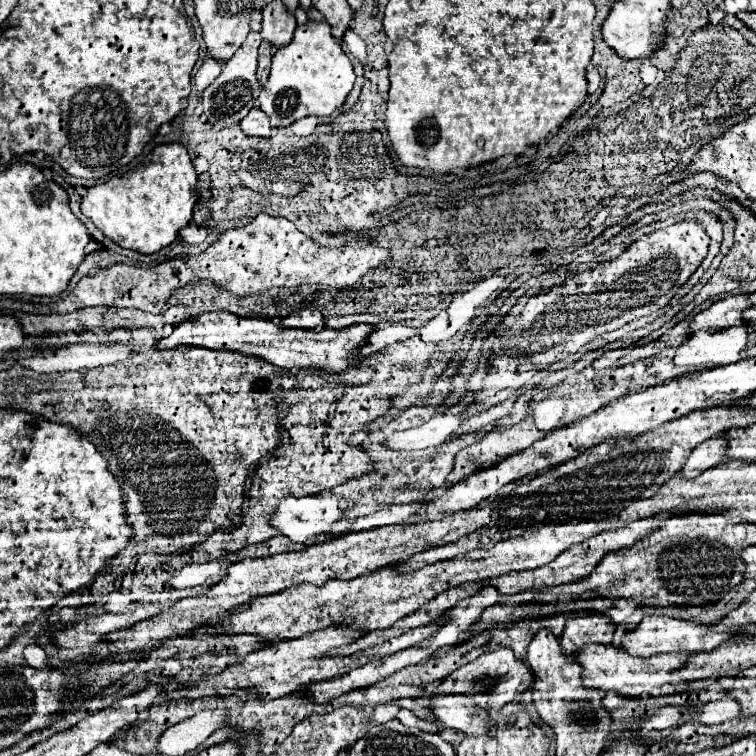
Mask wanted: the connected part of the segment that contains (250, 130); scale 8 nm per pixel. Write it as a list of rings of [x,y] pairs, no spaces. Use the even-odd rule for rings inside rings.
[[[260,108],[250,110],[248,116],[240,122],[240,126],[242,126],[242,130],[244,130],[248,136],[262,136],[262,138],[266,138],[266,136],[270,136],[270,132],[272,132],[270,120],[268,120],[268,116],[266,116]]]

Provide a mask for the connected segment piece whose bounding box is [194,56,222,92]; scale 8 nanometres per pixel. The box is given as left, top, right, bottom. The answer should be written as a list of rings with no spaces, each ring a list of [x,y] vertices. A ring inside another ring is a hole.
[[[206,56],[204,64],[198,68],[198,72],[196,72],[196,76],[194,76],[194,80],[196,80],[196,90],[202,92],[204,88],[208,88],[208,84],[214,82],[214,78],[220,74],[220,70],[222,70],[222,64],[220,64],[218,60],[214,60],[212,56]]]

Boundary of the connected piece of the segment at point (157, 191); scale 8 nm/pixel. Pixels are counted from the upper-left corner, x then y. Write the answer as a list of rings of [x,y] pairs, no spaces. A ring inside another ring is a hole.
[[[180,142],[160,144],[145,157],[142,164],[128,173],[88,188],[88,194],[82,200],[82,214],[118,246],[152,254],[172,244],[180,228],[188,226],[192,220],[192,208],[198,200],[196,182],[198,174],[186,146]]]

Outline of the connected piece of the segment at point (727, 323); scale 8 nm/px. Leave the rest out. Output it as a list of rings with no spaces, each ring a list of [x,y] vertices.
[[[726,296],[718,302],[714,302],[710,308],[702,310],[694,316],[688,334],[694,334],[698,330],[728,330],[732,326],[742,324],[742,310],[750,306],[748,296]]]

